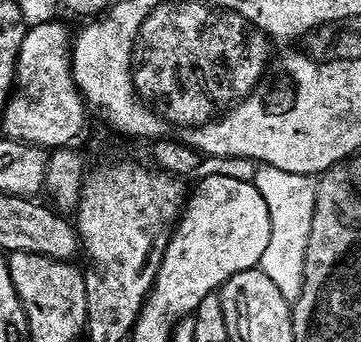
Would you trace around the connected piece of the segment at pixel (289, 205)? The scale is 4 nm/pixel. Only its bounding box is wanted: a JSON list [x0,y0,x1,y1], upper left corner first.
[252,164,316,302]

